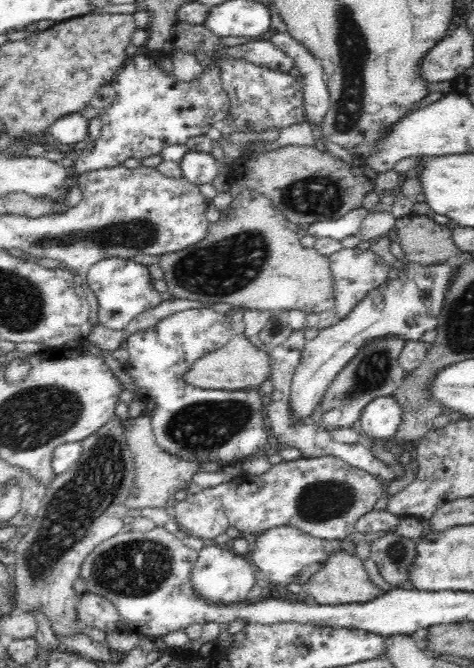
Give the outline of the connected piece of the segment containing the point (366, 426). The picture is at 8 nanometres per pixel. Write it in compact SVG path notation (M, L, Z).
M393 395L374 398L362 410L361 430L368 438L390 438L402 422L402 405Z

